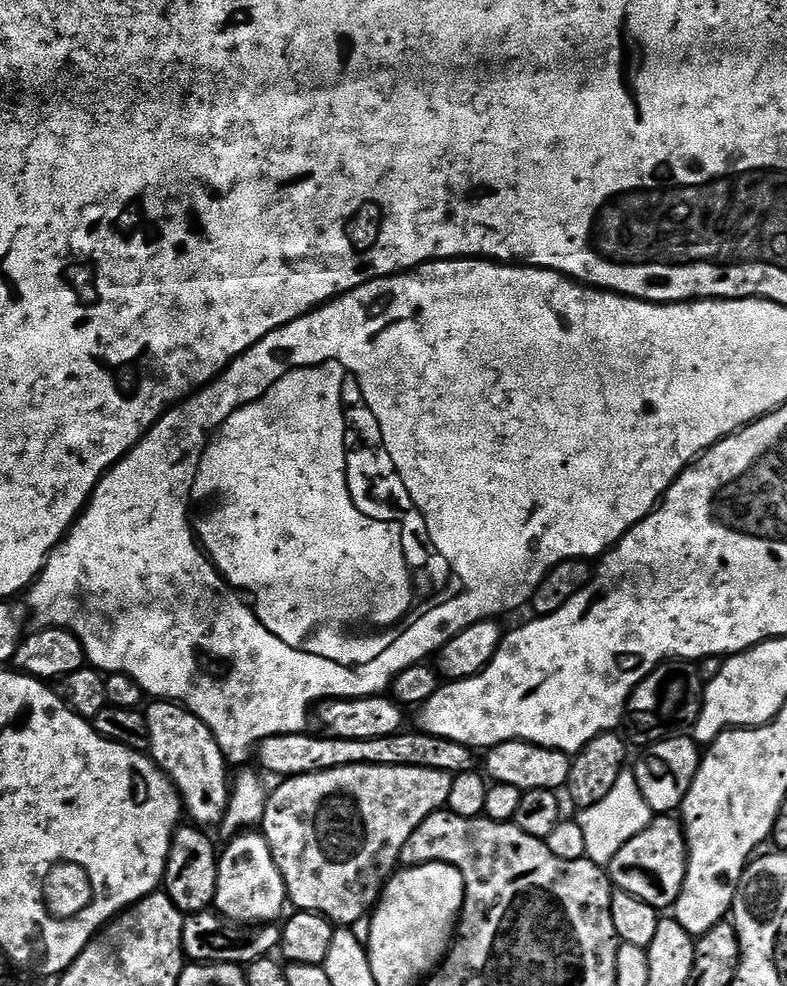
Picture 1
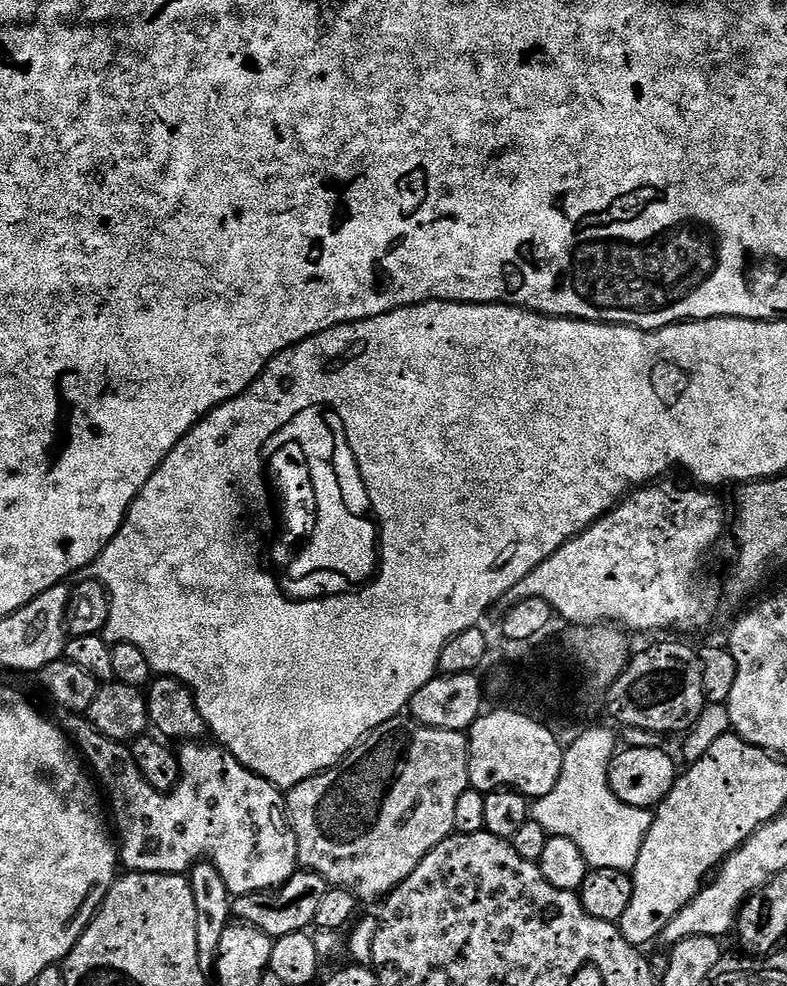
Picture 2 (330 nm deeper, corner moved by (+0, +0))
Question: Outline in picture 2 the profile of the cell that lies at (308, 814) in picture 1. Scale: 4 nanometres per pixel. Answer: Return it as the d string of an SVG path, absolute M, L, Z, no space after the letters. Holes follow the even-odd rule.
M397 718L378 726L374 731L369 732L354 750L350 750L343 760L337 762L333 768L327 768L318 776L312 776L308 780L302 781L297 788L291 789L287 793L288 819L292 821L292 829L296 835L296 845L298 846L298 861L301 869L316 872L323 880L327 880L333 888L345 888L356 895L357 901L376 900L393 892L397 886L442 842L454 832L454 809L458 806L458 798L469 788L468 782L468 738L465 733L454 730L438 730L425 724L419 724L417 720L411 718Z

